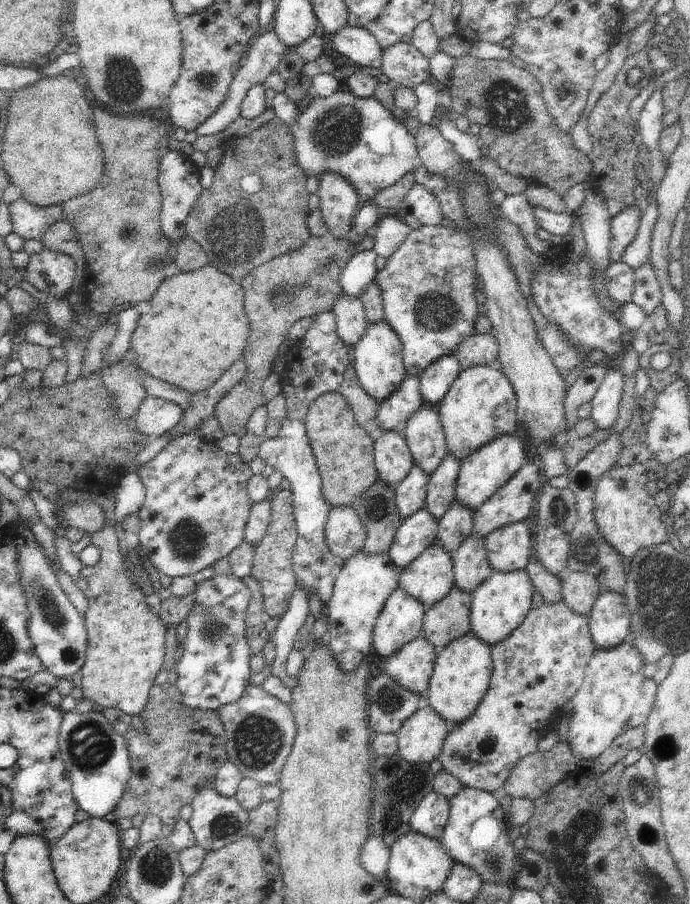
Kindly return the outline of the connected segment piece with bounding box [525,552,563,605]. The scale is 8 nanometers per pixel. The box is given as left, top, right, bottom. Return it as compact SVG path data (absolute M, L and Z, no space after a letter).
M532 554L528 564L525 566L526 572L530 575L535 590L543 596L543 602L547 605L559 603L563 600L561 593L561 579L556 576L540 562L537 555Z

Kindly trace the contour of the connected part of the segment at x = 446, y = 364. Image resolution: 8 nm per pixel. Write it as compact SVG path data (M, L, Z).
M454 353L444 355L428 366L419 376L419 389L424 404L438 407L460 373L461 368Z

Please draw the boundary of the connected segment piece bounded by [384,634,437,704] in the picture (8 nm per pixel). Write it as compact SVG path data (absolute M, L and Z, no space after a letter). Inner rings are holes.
M420 634L387 660L384 672L402 688L420 695L425 704L436 659L432 643Z

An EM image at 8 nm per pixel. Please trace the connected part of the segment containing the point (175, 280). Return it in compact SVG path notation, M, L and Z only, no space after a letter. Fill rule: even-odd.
M209 264L195 271L166 277L151 298L150 310L140 315L131 335L131 348L136 352L138 368L152 377L187 390L192 395L206 390L242 358L250 325L243 309L244 289L230 275Z

